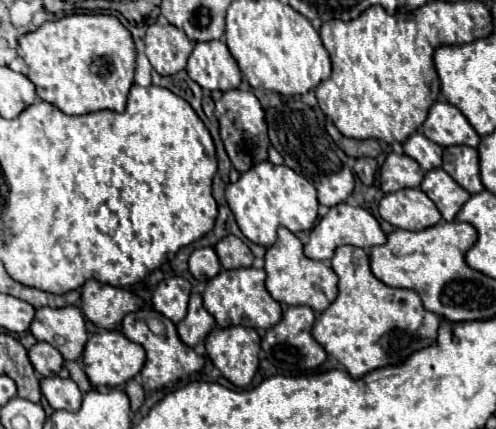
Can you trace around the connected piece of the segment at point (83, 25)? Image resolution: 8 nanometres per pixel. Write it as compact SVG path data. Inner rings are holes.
M75 13L75 15L65 15L61 19L55 19L55 21L47 21L37 31L25 33L19 39L19 51L27 63L27 77L35 85L37 97L55 105L63 113L85 115L85 113L93 113L101 109L111 109L119 113L125 111L127 95L133 85L137 51L135 51L131 33L123 27L123 23L115 15Z

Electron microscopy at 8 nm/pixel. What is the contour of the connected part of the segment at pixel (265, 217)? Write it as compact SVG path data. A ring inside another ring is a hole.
M261 161L259 165L253 165L247 173L241 173L237 183L227 185L225 197L241 233L249 241L259 243L263 247L273 245L275 231L279 225L297 233L311 229L317 219L319 203L315 187L287 165L273 165L271 161Z

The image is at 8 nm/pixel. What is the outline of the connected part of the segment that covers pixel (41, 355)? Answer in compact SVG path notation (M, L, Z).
M35 343L29 349L29 359L41 377L57 375L63 367L63 357L51 343Z

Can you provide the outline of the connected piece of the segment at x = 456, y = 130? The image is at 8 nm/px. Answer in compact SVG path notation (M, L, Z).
M447 101L433 103L421 129L429 141L441 147L449 147L449 145L477 147L479 145L479 135L475 133L475 129L461 115L461 111Z

